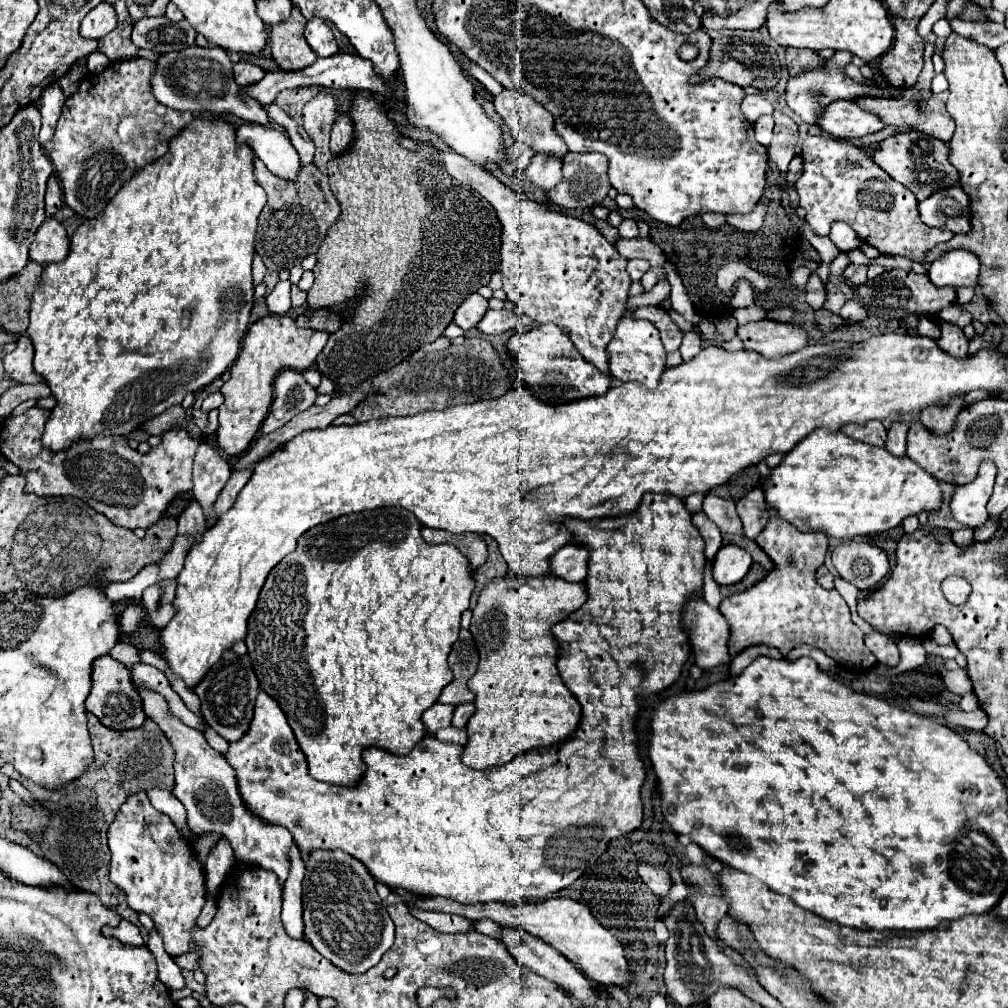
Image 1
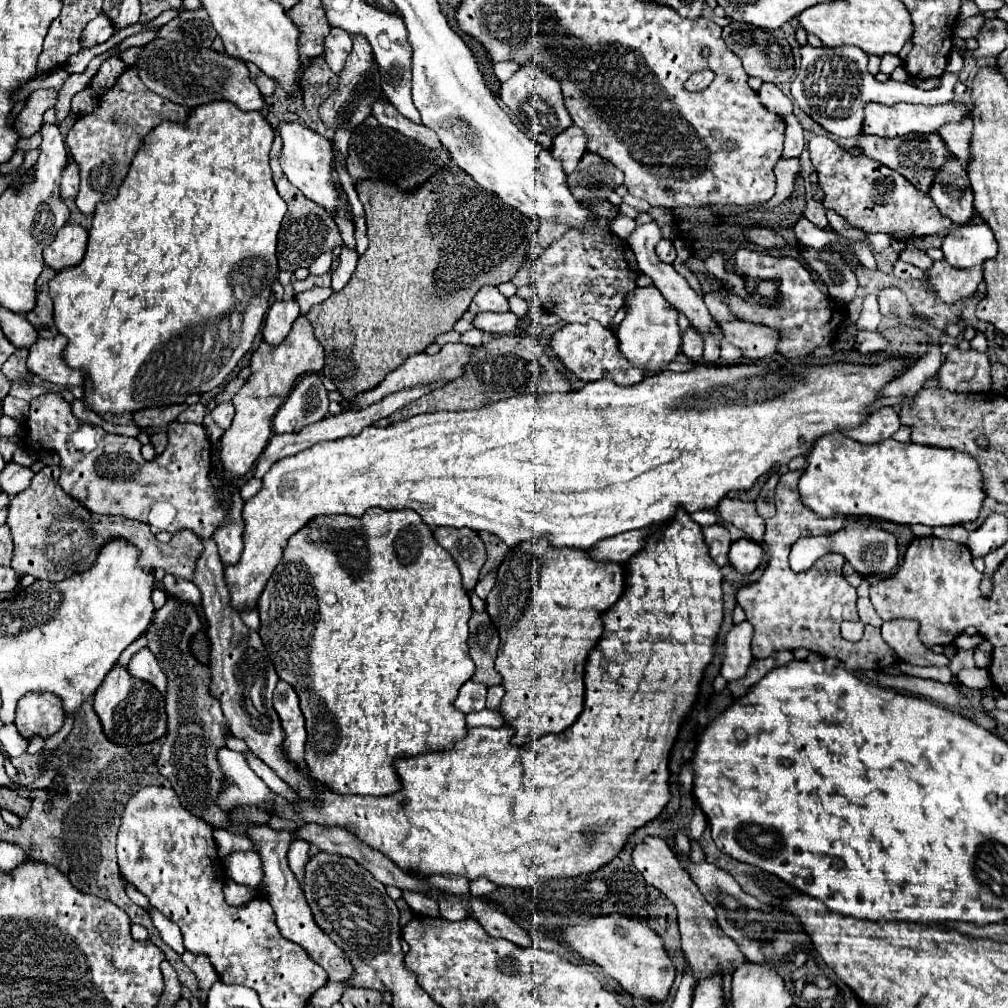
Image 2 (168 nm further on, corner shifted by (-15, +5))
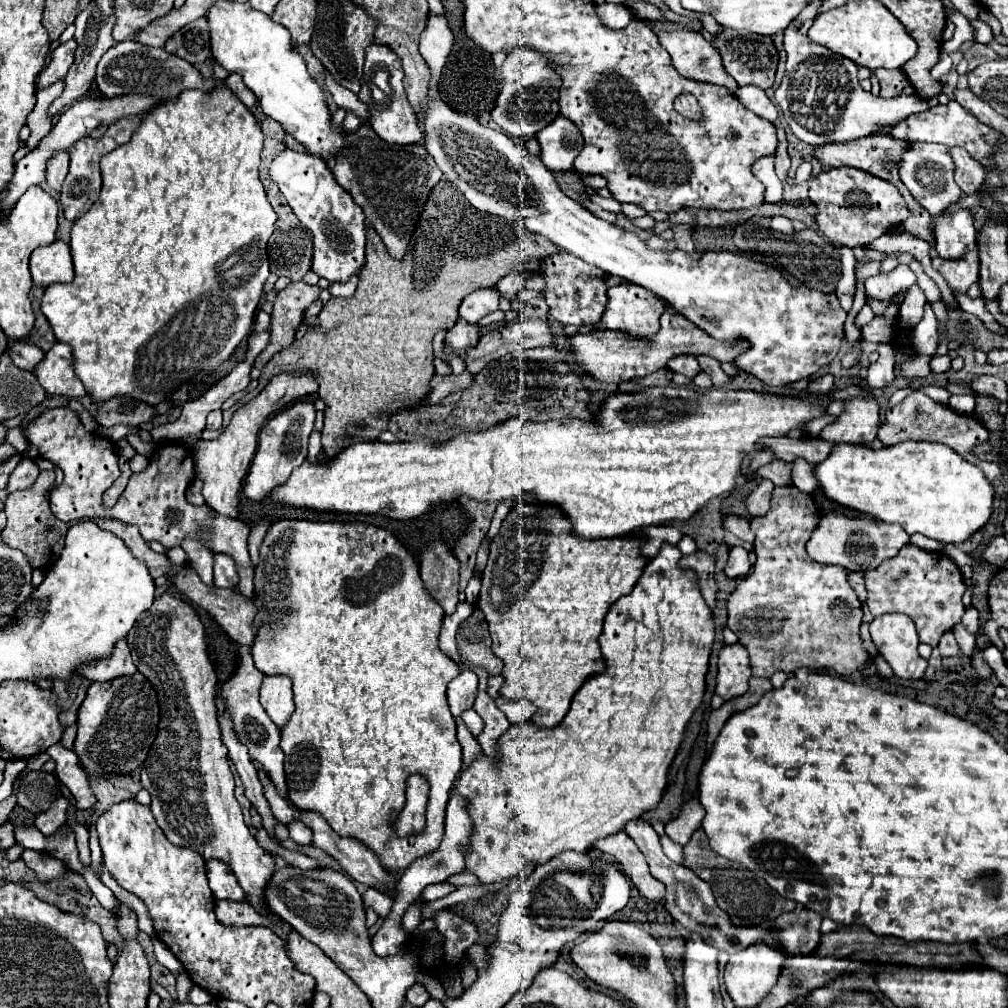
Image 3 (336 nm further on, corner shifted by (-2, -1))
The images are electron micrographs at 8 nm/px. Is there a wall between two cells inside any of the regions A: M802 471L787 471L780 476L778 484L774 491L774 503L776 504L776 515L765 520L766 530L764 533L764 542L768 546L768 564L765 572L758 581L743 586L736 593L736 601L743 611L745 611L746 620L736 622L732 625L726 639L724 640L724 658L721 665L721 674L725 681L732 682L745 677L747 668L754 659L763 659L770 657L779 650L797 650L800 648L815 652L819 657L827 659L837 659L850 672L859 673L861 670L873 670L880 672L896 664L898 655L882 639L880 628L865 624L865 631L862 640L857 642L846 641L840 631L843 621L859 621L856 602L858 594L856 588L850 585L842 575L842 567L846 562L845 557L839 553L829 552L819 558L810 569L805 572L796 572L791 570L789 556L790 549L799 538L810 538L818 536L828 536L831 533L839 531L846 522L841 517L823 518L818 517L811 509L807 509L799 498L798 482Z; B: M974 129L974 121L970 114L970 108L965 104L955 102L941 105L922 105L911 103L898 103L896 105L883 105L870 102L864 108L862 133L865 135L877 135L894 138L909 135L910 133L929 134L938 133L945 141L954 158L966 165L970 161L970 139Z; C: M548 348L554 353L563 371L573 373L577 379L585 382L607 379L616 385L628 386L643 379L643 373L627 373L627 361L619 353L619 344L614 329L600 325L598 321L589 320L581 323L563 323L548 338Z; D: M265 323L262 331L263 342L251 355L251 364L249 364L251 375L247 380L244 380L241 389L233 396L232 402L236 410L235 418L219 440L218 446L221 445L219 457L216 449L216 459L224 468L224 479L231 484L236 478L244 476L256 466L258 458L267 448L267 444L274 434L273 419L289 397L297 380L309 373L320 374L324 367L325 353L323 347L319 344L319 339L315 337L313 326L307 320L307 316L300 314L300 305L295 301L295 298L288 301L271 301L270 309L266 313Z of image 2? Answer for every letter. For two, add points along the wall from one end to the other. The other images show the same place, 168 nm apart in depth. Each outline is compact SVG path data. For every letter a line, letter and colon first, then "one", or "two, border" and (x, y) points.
A: two, border (745, 620), (753, 627), (750, 648), (754, 658)
B: two, border (969, 114), (964, 115), (958, 120), (946, 122), (938, 132)
C: one
D: two, border (300, 314), (293, 321), (286, 335), (277, 344), (263, 340)

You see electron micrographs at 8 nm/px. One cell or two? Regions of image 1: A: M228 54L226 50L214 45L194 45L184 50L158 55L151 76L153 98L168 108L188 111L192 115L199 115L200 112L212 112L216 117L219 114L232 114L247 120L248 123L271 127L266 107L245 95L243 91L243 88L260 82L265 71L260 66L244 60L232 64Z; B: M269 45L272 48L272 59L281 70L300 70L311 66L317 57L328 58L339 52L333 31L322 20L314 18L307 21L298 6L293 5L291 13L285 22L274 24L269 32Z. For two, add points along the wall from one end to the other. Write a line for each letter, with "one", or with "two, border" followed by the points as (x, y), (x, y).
A: two, border (233, 64), (233, 79), (242, 89)
B: two, border (307, 21), (303, 35), (308, 46), (317, 56)

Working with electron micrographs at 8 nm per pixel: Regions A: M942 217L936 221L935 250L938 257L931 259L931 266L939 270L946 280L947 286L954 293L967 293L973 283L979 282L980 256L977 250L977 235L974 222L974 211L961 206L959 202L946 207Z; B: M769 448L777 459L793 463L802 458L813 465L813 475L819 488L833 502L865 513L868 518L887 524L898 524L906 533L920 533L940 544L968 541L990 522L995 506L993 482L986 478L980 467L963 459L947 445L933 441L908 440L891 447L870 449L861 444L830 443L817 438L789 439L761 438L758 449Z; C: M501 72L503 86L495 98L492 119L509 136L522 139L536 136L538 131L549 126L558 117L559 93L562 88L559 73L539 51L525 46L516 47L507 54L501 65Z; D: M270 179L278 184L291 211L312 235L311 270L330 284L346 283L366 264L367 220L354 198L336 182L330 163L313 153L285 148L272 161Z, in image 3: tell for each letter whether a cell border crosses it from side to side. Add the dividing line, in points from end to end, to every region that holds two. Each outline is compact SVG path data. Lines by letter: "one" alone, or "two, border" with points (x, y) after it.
A: two, border (976, 248), (955, 260), (938, 256)
B: two, border (834, 443), (829, 454), (821, 462), (813, 466)
C: one
D: one

